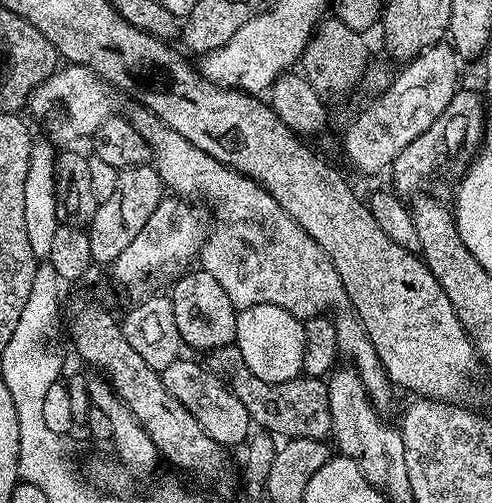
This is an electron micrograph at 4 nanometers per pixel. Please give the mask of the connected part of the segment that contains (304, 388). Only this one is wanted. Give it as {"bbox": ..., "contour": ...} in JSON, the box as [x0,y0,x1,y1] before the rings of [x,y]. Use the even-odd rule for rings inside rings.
{"bbox":[206,345,332,441],"contour":[[[235,345],[212,350],[206,357],[206,368],[232,391],[243,407],[247,407],[249,420],[258,430],[265,430],[281,439],[310,437],[316,441],[332,434],[328,387],[322,378],[302,375],[287,383],[267,383],[256,377],[247,363],[243,363],[243,355]]]}

